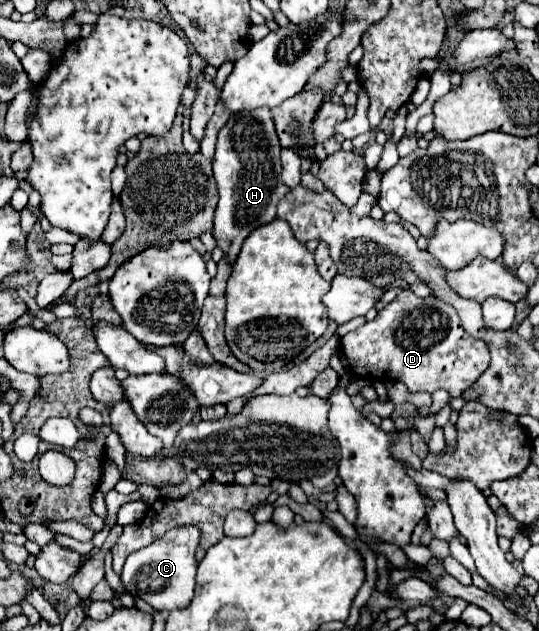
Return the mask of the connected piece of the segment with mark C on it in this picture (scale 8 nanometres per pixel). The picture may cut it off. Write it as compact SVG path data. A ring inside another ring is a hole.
M177 526L151 546L129 554L121 572L121 582L131 594L139 596L159 612L185 608L193 600L195 590L197 546L199 546L199 530L193 526Z

